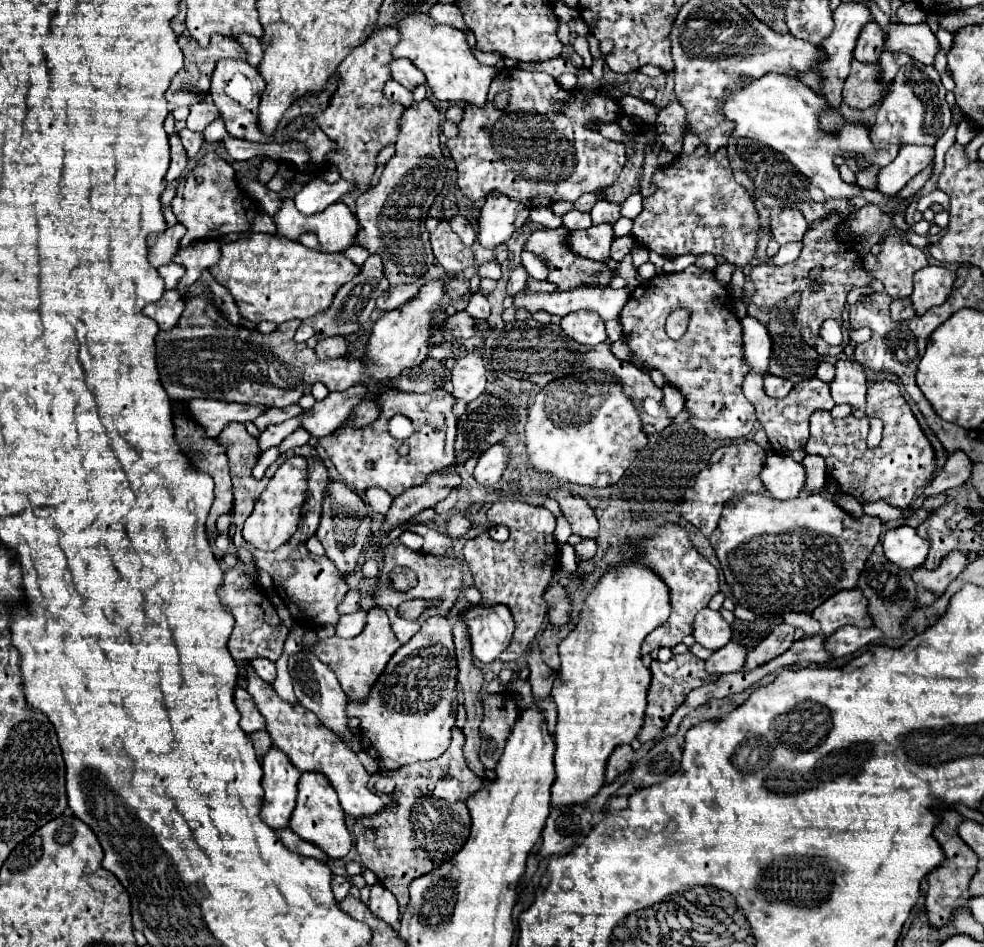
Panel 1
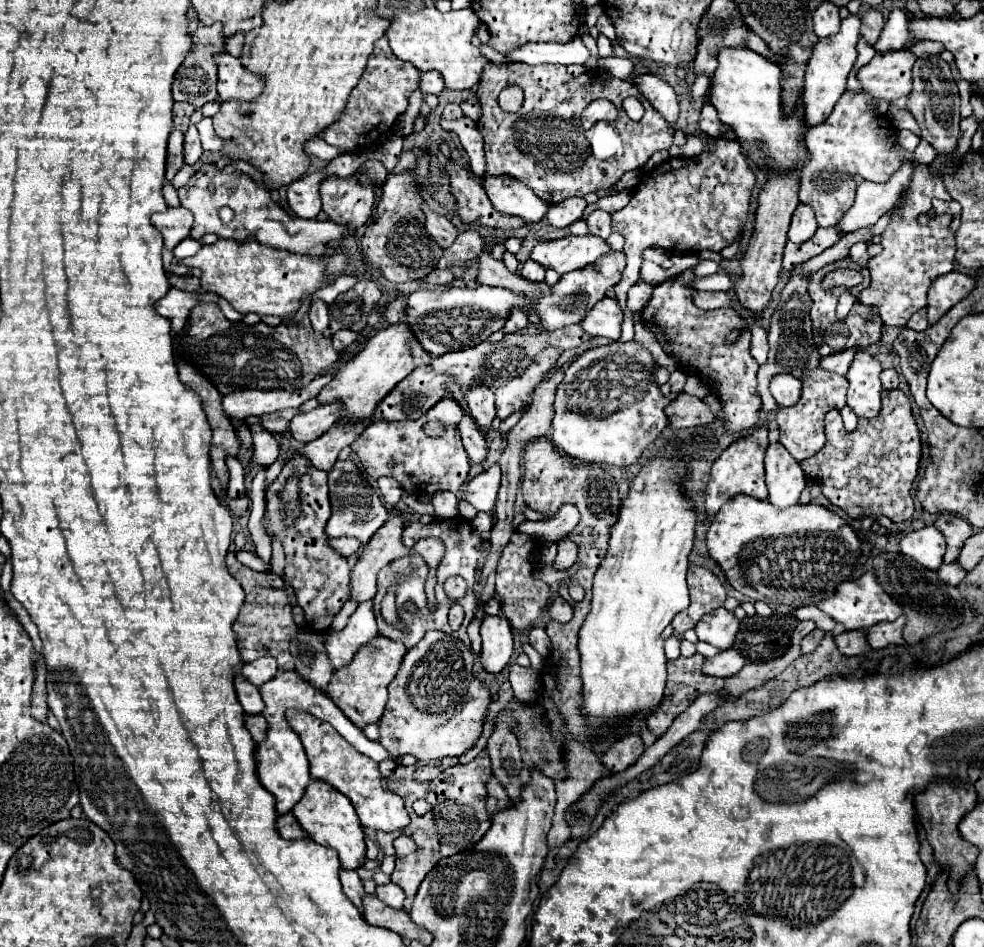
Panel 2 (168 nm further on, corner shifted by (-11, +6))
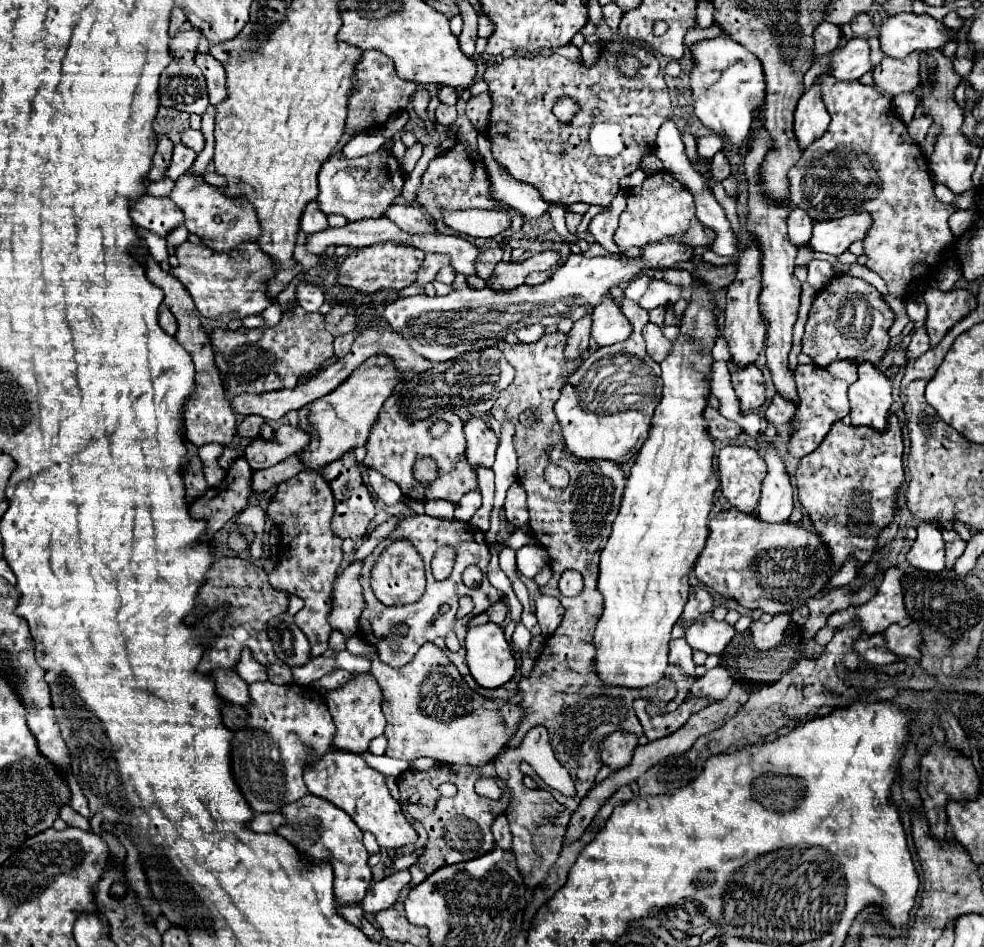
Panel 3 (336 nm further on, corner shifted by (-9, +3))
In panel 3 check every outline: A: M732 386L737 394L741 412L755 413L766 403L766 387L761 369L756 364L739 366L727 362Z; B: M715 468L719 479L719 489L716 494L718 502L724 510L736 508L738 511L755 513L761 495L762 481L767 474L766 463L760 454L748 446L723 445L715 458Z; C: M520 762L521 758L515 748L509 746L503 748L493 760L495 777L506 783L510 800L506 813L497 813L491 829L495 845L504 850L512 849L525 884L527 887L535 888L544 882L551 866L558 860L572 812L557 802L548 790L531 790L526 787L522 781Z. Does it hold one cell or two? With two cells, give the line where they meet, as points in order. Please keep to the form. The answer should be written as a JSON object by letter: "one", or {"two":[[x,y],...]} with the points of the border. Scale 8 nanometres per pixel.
{"A":"one","B":"one","C":{"two":[[505,813],[512,837],[512,848]]}}

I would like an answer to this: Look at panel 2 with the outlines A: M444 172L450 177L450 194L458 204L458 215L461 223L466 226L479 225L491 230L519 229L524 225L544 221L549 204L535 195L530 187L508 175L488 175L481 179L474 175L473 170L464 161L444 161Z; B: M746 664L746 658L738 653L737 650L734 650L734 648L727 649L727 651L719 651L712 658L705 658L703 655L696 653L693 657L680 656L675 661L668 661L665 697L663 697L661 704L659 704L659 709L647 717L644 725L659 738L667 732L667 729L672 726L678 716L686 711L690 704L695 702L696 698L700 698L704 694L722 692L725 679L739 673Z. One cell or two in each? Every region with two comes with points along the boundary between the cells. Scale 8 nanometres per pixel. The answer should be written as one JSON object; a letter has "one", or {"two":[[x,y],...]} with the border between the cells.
{"A":{"two":[[482,179],[481,184],[485,194],[497,210],[506,214],[518,215],[528,224]]},"B":{"two":[[705,658],[700,668],[701,671],[707,675],[718,676],[724,680]]}}

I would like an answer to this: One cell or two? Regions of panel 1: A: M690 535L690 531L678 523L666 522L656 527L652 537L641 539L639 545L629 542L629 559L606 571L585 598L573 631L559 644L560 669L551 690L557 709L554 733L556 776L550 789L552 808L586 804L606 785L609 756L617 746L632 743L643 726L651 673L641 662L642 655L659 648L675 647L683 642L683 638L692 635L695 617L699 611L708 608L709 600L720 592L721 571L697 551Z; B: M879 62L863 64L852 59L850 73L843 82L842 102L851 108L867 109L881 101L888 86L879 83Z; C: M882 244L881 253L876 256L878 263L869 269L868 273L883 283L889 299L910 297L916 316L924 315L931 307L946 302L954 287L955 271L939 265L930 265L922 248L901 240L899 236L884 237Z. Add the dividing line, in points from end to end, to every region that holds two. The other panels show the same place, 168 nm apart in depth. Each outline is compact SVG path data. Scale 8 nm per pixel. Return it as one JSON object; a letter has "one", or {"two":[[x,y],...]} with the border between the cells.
{"A":{"two":[[629,559],[650,568],[666,586],[669,596],[669,616],[642,641],[641,655]]},"B":"one","C":{"two":[[929,265],[926,264],[913,275],[913,288],[910,296]]}}

